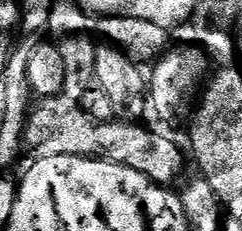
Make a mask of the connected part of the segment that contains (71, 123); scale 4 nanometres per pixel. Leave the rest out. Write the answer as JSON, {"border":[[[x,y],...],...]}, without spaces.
{"border":[[[62,94],[39,99],[26,117],[26,129],[22,135],[25,151],[31,152],[34,160],[75,156],[128,166],[136,170],[136,174],[144,174],[154,184],[163,186],[174,186],[181,178],[188,156],[184,148],[182,153],[176,141],[169,140],[162,132],[142,128],[141,123],[123,124],[115,119],[99,122],[82,108],[81,103],[69,101]]]}

